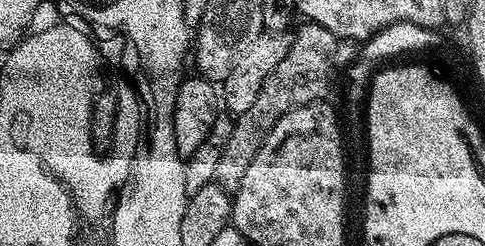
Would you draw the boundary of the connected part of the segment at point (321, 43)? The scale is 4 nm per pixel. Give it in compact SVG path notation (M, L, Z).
M305 21L297 29L297 37L292 38L287 55L283 55L283 63L265 77L259 95L247 111L236 114L231 131L231 139L227 139L227 147L223 147L223 155L219 155L219 171L216 183L228 191L236 191L247 176L247 167L251 167L251 159L263 147L267 135L279 123L284 113L294 106L311 105L322 100L321 97L329 89L333 81L333 68L337 65L337 45L339 38L327 27L314 21Z

